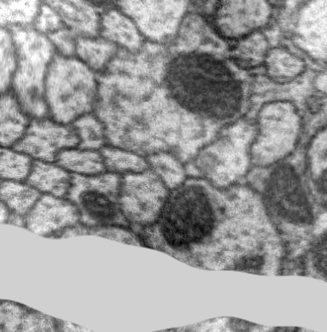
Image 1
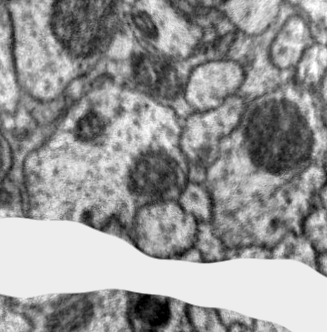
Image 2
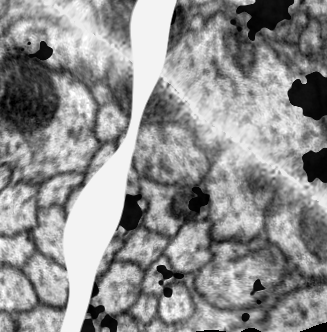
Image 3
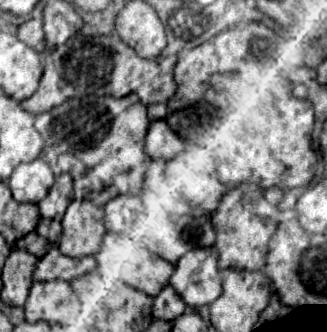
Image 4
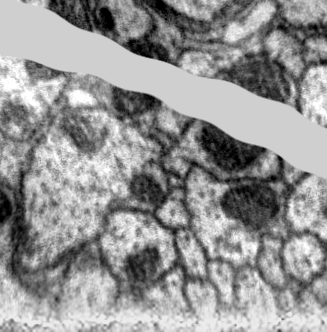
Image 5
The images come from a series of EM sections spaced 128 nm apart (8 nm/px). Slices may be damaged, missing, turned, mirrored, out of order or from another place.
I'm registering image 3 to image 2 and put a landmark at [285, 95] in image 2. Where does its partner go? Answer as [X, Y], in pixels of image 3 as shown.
[3, 46]

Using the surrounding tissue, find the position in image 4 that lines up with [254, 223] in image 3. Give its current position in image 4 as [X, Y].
[258, 255]

